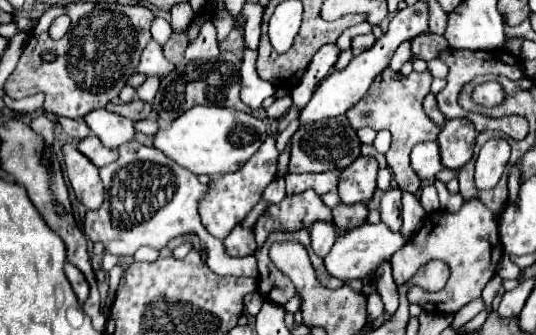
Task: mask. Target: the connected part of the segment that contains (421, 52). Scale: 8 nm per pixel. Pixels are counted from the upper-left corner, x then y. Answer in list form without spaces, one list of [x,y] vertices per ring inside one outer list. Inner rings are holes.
[[[436,34],[418,36],[418,40],[412,40],[412,54],[426,62],[436,58],[440,50],[446,50],[446,48],[448,48],[448,42],[444,40],[444,36],[436,36]]]

